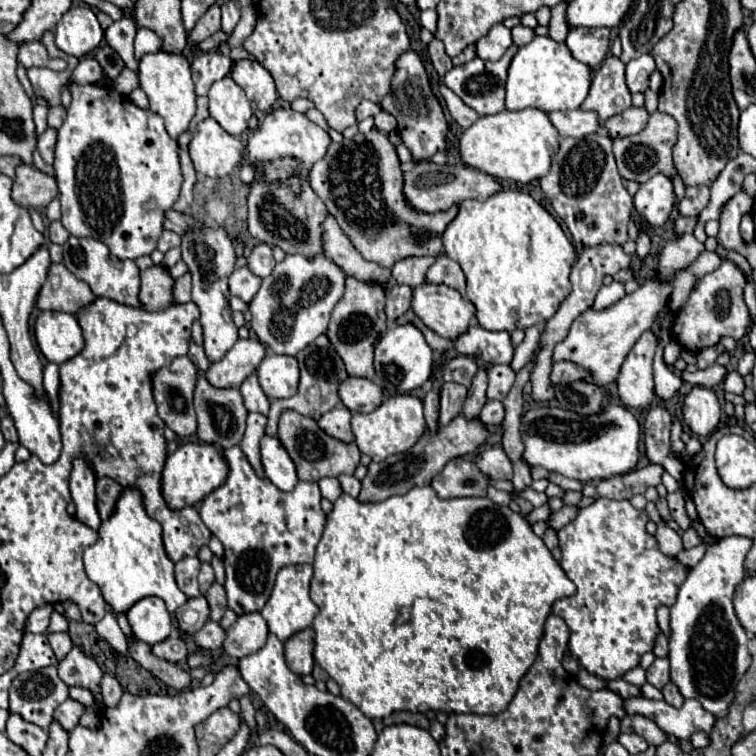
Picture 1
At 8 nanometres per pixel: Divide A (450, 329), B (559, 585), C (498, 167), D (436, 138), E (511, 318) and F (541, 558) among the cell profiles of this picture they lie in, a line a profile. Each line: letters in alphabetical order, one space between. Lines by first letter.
A
B F
C
D
E

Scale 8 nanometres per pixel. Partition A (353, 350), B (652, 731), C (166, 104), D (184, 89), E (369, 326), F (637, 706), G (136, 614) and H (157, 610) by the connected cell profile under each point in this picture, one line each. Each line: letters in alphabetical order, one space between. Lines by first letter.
A E
B
C D
F
G H

